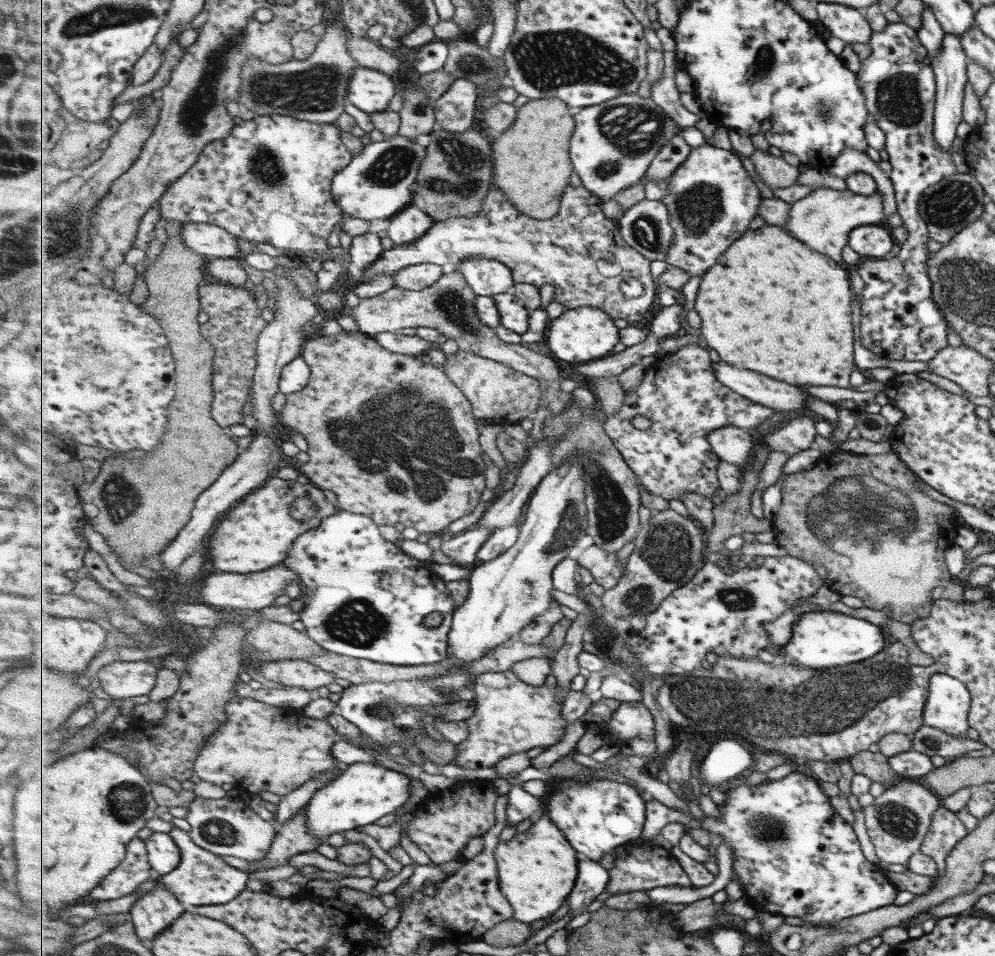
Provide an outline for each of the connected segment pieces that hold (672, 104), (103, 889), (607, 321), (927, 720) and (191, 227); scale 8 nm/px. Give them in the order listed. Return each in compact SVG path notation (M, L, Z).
M667 41L667 45L663 50L665 56L665 68L663 68L662 77L655 82L650 82L651 97L660 106L661 110L665 110L682 130L694 127L699 122L699 116L689 112L681 98L679 98L679 90L677 90L677 82L675 82L675 70L679 63L676 60L676 53Z
M134 838L127 849L126 859L99 887L90 892L90 897L99 900L117 900L128 894L133 894L143 884L155 875L145 840Z
M583 306L566 311L553 319L548 328L545 342L548 348L564 366L578 363L589 363L590 361L609 357L611 350L619 344L621 339L620 329L613 322L614 317L602 308Z
M934 674L927 683L927 696L922 708L922 724L938 728L947 736L965 738L970 696L965 685L946 674Z
M186 223L182 228L182 237L187 247L209 259L242 258L235 236L220 226L211 223Z

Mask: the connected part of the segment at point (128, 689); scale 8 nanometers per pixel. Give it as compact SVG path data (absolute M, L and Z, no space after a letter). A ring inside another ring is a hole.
M158 660L114 661L101 668L96 676L100 686L111 700L122 700L131 696L145 696L157 684Z

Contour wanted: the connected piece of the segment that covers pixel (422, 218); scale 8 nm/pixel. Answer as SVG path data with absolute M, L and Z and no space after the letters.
M413 204L390 220L387 236L393 240L394 246L411 244L415 239L421 238L435 223L435 220L419 205Z

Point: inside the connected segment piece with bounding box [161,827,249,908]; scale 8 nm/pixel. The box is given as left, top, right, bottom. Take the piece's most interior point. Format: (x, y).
(202, 878)

